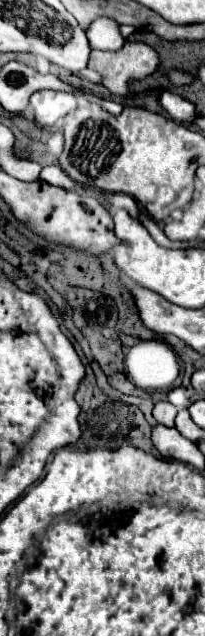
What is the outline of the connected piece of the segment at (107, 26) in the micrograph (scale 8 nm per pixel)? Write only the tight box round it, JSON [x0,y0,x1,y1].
[87,16,125,50]

